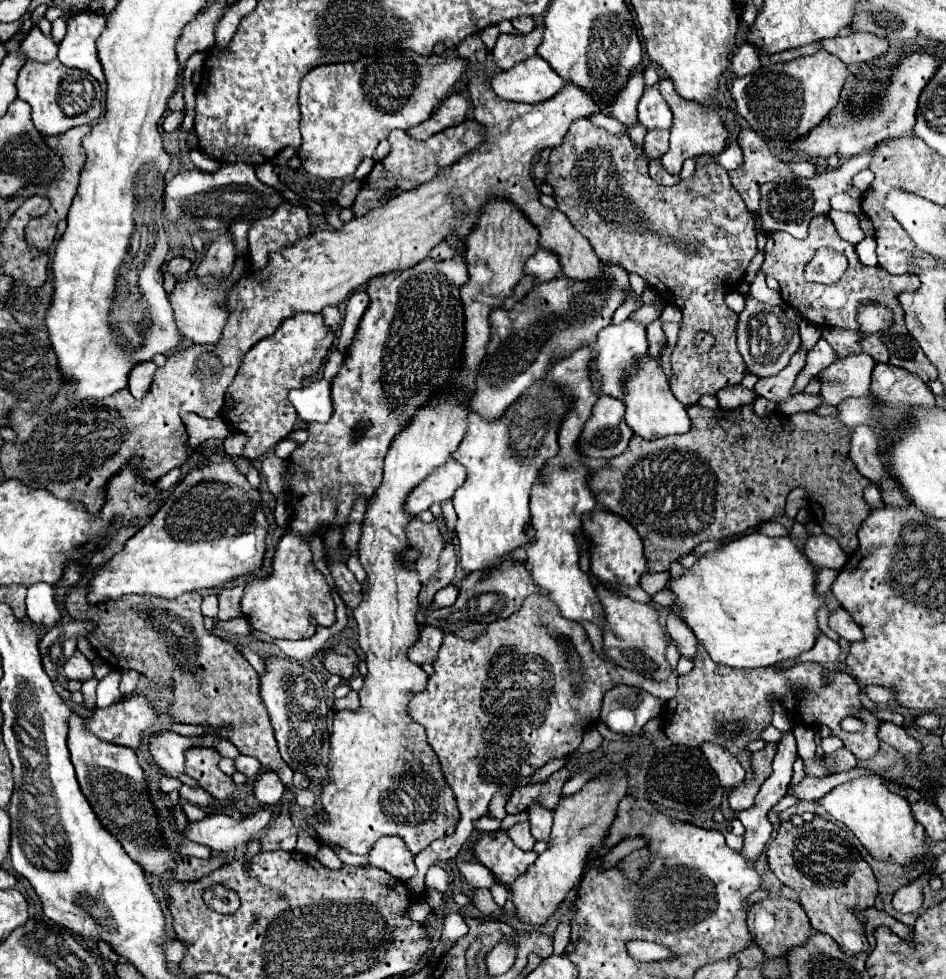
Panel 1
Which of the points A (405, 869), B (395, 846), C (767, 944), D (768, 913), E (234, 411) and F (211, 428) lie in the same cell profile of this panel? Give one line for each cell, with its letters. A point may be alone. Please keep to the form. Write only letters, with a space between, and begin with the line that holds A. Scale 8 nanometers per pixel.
A B
C D
E
F

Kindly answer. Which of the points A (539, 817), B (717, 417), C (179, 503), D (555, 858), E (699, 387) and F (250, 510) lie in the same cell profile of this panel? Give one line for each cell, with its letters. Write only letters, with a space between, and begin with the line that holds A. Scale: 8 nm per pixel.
A
B
C F
D
E

